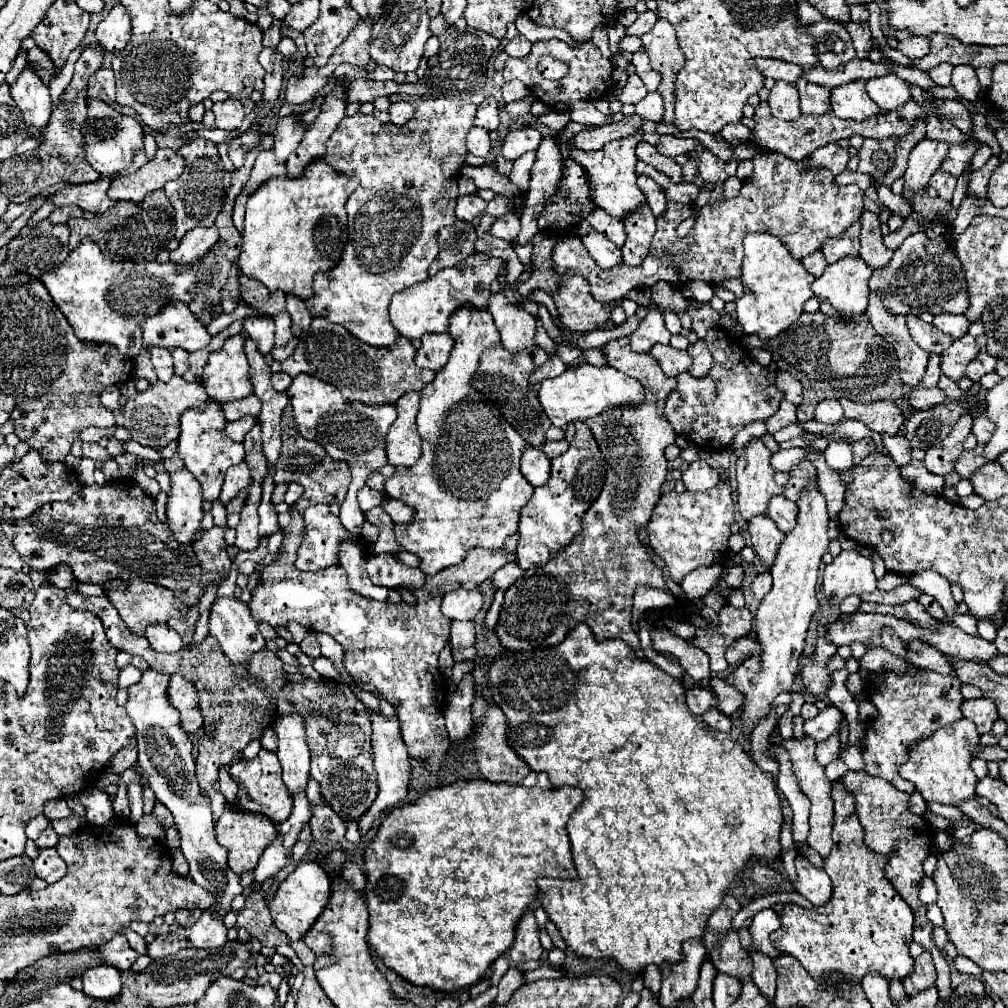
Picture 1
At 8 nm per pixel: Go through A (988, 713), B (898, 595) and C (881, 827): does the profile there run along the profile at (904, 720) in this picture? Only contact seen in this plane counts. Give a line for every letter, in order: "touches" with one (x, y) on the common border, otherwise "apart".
A: touches (961, 709)
B: apart
C: touches (886, 780)

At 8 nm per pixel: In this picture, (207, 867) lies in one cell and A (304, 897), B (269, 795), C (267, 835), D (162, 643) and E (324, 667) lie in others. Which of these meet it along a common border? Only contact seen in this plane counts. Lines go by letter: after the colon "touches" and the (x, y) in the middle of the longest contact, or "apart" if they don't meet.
A: apart
B: apart
C: touches (226, 851)
D: apart
E: apart

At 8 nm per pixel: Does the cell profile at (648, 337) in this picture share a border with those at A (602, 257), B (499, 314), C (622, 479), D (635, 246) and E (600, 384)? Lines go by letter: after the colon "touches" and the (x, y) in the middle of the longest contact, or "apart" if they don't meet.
A: apart
B: apart
C: touches (634, 350)
D: apart
E: apart

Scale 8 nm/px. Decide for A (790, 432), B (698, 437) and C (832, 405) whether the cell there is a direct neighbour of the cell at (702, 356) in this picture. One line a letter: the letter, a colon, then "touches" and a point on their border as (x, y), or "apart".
A: apart
B: touches (711, 365)
C: apart

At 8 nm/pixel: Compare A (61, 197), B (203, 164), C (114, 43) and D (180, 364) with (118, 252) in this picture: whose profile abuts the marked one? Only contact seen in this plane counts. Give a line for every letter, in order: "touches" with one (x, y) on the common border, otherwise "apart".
A: touches (107, 210)
B: touches (172, 211)
C: apart
D: apart

